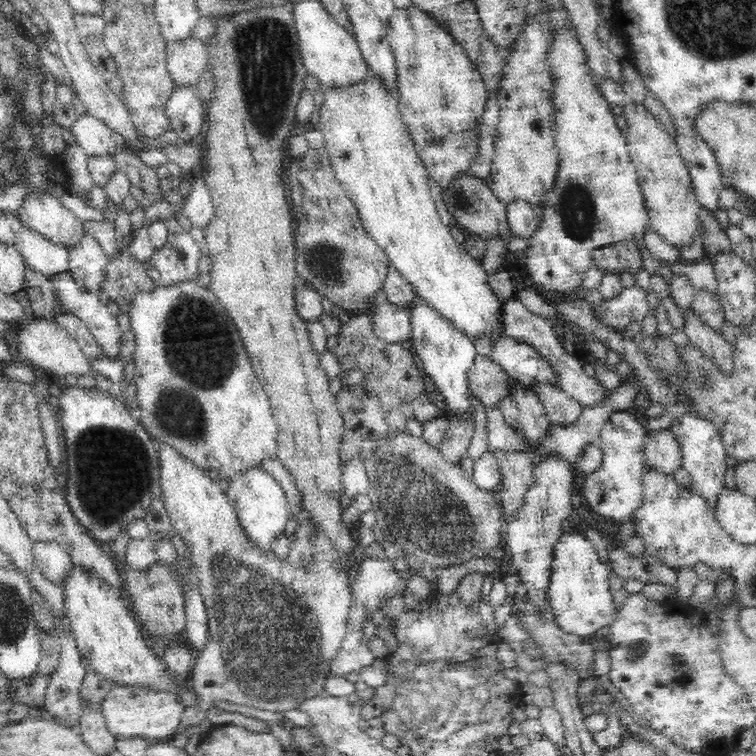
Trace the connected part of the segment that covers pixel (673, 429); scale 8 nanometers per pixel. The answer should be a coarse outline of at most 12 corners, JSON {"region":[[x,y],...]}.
{"region":[[692,414],[667,430],[688,489],[715,510],[729,457],[714,424]]}

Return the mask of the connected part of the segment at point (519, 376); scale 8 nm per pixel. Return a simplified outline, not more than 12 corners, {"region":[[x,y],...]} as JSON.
{"region":[[508,335],[490,359],[512,379],[558,384],[554,369],[532,345]]}

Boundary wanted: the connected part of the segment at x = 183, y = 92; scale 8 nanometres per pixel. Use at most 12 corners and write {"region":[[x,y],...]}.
{"region":[[196,84],[176,86],[167,102],[171,130],[185,146],[206,121]]}

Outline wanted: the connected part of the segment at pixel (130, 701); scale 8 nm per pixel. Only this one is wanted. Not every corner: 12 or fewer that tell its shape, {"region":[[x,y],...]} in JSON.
{"region":[[116,685],[101,706],[116,740],[166,741],[185,710],[176,695]]}

